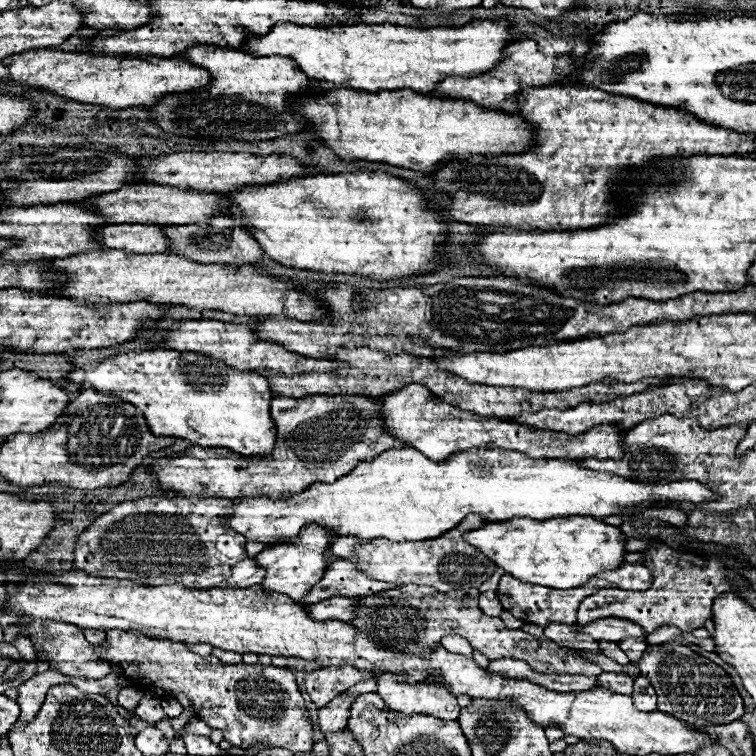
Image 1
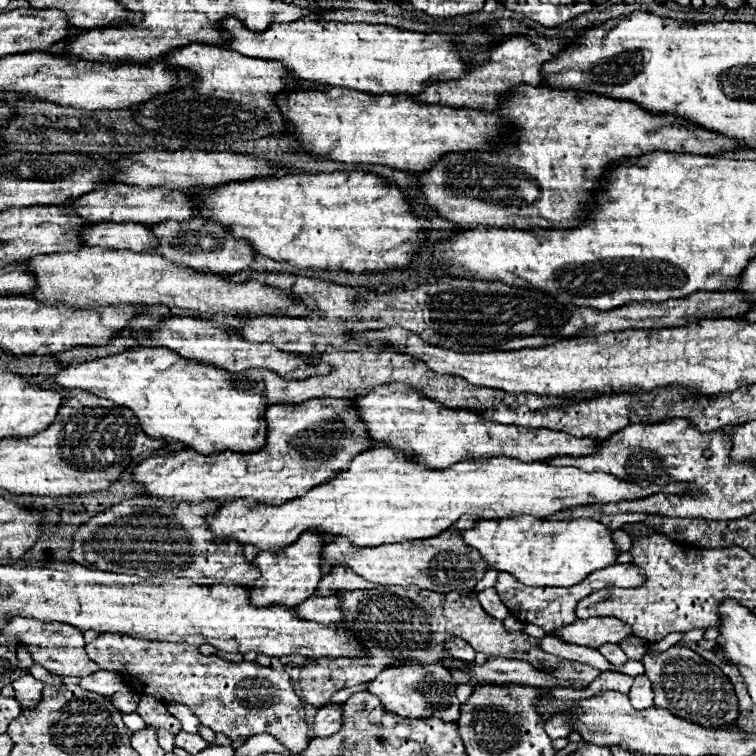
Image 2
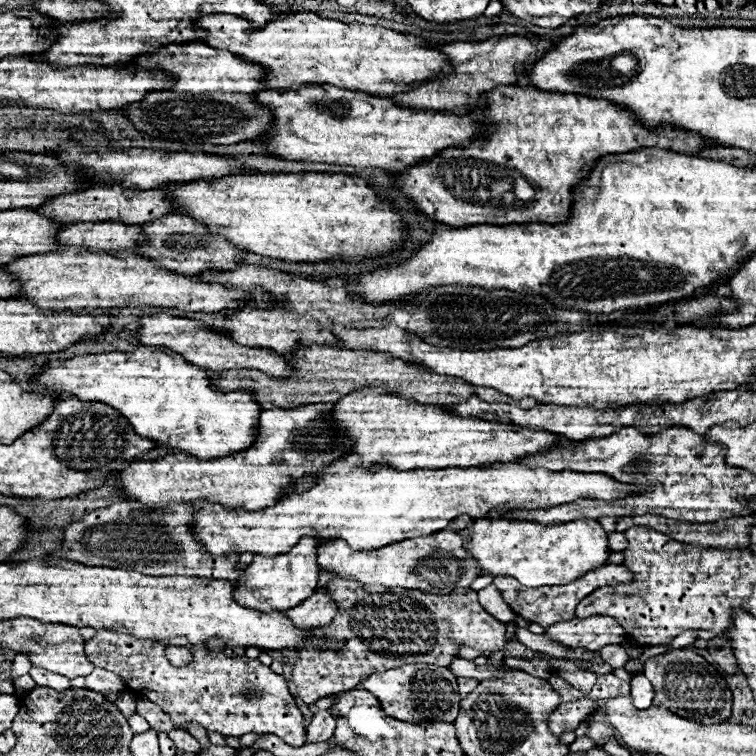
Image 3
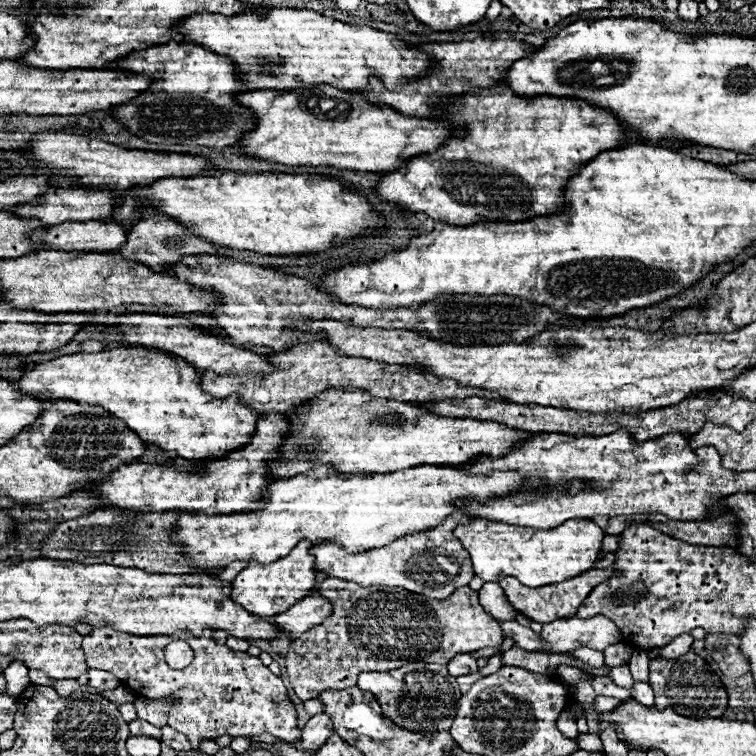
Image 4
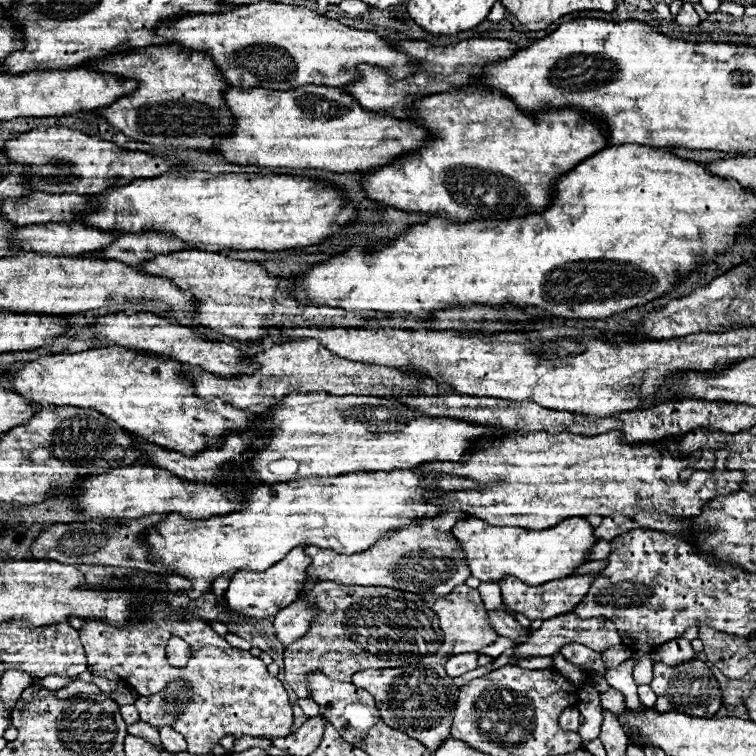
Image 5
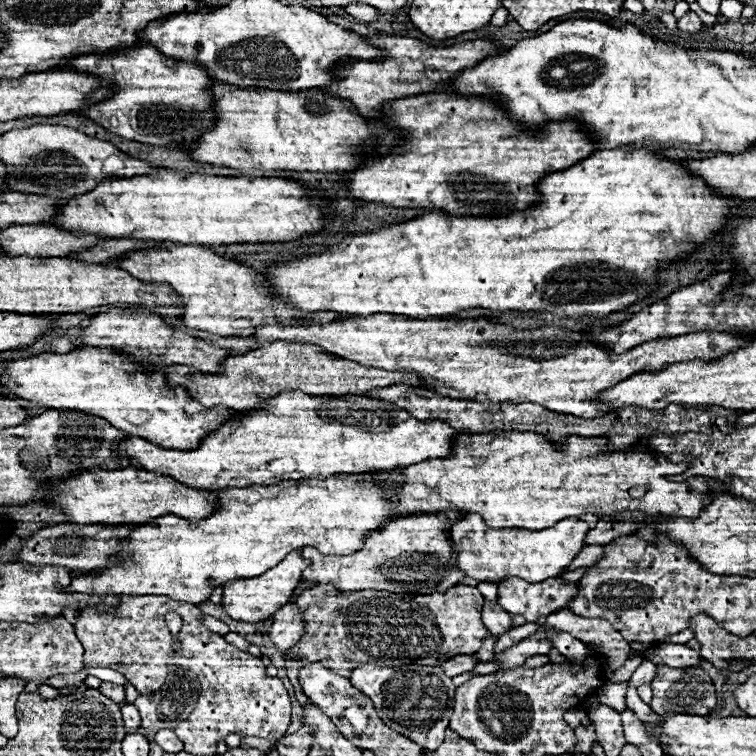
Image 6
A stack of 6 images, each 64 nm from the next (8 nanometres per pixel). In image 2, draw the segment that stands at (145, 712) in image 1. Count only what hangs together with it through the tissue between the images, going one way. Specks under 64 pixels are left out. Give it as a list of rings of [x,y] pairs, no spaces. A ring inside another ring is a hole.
[[[142,696],[136,712],[142,716],[142,720],[144,720],[148,726],[166,728],[166,730],[170,730],[172,734],[178,734],[178,732],[182,730],[180,720],[174,718],[172,714],[168,714],[166,706],[164,706],[164,704],[158,704],[158,700],[154,700],[152,696]]]

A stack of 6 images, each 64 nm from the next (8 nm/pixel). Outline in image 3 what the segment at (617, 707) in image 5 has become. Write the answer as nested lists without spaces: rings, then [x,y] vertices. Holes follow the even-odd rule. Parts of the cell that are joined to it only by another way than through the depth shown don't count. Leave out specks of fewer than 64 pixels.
[[[578,700],[562,704],[562,708],[558,708],[558,712],[554,712],[554,716],[550,718],[550,732],[554,732],[554,736],[562,736],[564,732],[576,730],[578,724],[596,710],[596,706],[598,700]]]

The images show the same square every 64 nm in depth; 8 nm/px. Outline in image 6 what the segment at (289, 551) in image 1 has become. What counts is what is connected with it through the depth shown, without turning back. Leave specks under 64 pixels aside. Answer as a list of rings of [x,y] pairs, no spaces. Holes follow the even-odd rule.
[[[294,550],[276,568],[270,568],[262,576],[254,576],[254,578],[246,578],[246,580],[232,580],[230,584],[224,584],[222,608],[234,620],[240,620],[240,622],[268,620],[270,616],[274,616],[274,612],[278,612],[278,608],[286,606],[292,600],[292,594],[298,588],[298,584],[302,580],[302,572],[308,564],[310,564],[310,560],[302,558],[300,550]]]

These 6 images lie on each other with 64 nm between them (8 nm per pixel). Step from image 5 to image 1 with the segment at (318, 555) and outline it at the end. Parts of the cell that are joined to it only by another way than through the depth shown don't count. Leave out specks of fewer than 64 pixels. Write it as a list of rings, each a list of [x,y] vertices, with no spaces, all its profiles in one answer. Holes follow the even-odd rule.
[[[478,514],[466,516],[456,528],[450,532],[420,542],[392,542],[392,540],[370,540],[362,542],[356,536],[340,536],[328,550],[330,558],[346,558],[354,562],[364,574],[384,580],[384,582],[398,582],[398,584],[420,584],[420,586],[434,586],[438,592],[450,590],[464,590],[470,592],[472,588],[480,588],[496,570],[496,564],[490,564],[482,552],[470,548],[462,540],[464,532],[474,528],[482,528],[486,520]]]

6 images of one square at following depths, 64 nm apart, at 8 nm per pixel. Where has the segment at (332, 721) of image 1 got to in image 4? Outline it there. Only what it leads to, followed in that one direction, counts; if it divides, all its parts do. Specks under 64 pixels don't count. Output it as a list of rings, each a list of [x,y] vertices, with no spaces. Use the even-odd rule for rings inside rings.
[[[316,714],[302,728],[302,740],[298,744],[292,744],[292,746],[302,748],[302,750],[314,750],[314,748],[322,746],[330,738],[330,732],[334,732],[330,716]]]

